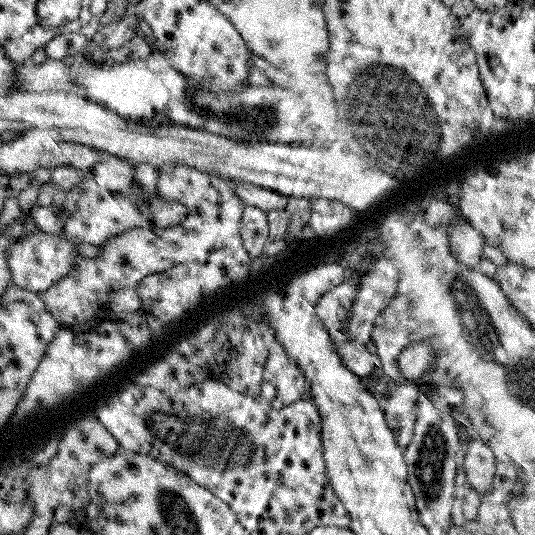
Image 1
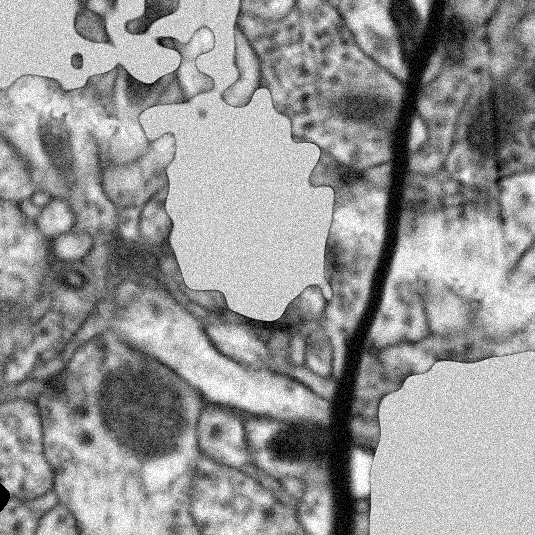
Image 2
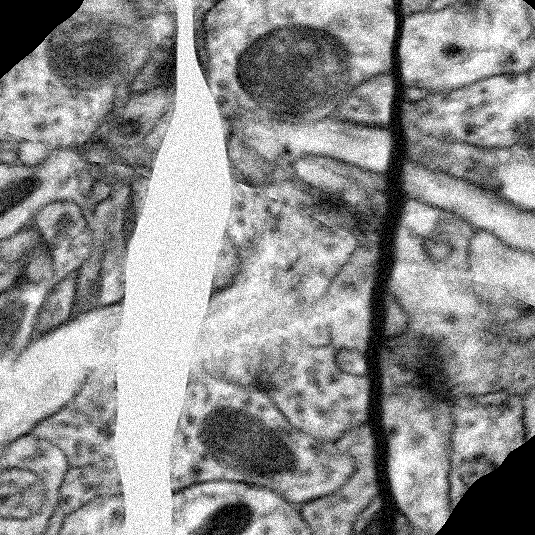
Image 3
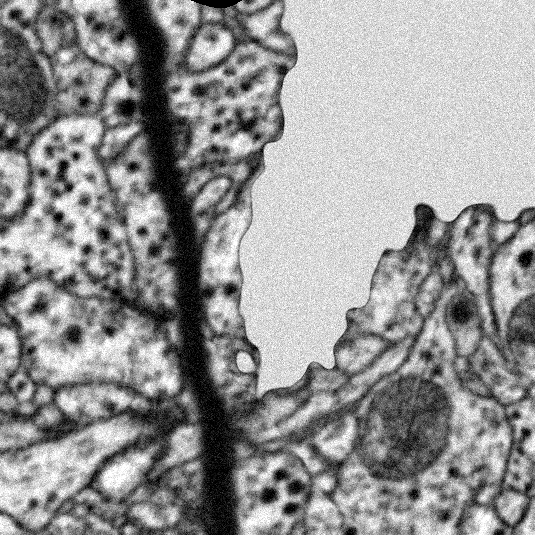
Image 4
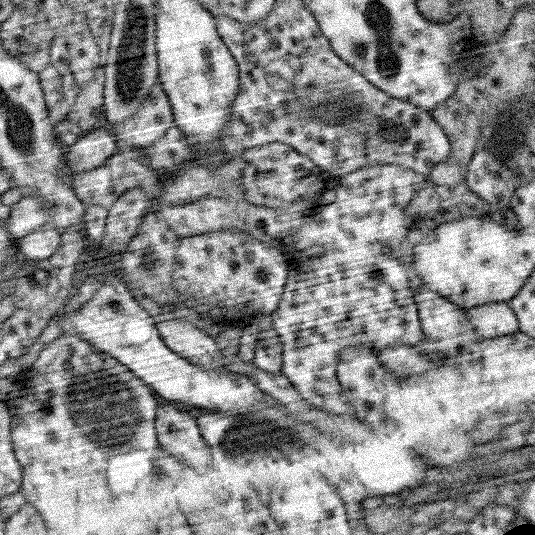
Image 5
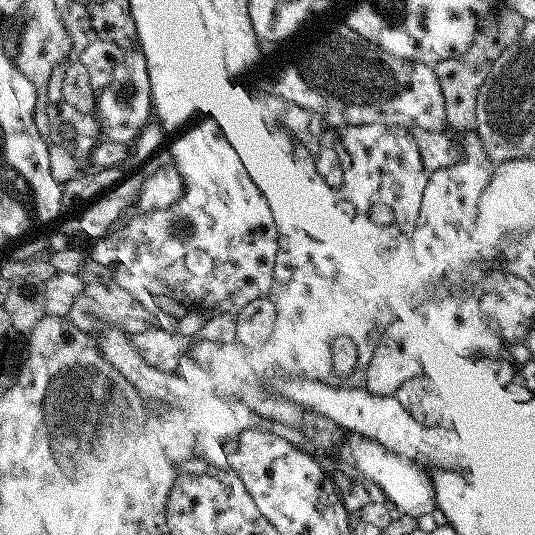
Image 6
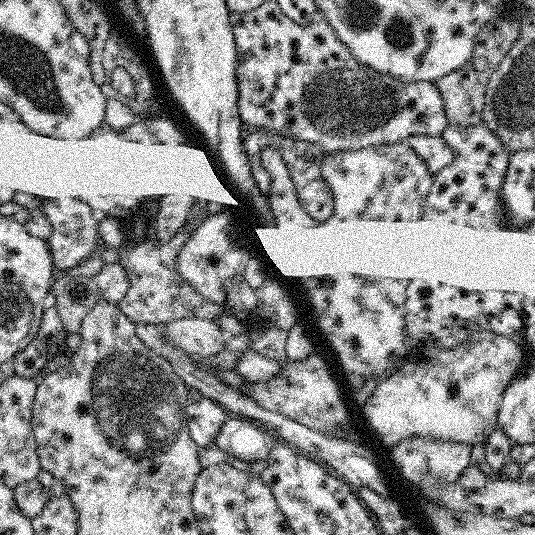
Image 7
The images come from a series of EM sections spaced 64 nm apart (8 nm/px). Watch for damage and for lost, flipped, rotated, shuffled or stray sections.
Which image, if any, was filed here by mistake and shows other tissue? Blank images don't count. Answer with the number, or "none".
none

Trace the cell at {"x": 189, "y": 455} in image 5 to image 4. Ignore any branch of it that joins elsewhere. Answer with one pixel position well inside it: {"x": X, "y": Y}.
{"x": 334, "y": 440}

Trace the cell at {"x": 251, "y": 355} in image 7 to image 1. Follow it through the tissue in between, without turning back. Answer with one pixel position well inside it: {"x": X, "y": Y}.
{"x": 268, "y": 199}

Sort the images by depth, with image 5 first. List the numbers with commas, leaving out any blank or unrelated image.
5, 2, 1, 3, 6, 7, 4

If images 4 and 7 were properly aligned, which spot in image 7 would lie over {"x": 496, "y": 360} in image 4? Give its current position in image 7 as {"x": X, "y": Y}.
{"x": 46, "y": 335}

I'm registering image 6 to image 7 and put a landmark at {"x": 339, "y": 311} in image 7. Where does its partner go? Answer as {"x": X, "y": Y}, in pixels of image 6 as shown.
{"x": 337, "y": 259}

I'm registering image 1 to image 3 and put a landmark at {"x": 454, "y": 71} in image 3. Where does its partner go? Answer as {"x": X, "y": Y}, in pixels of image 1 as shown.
{"x": 263, "y": 38}

